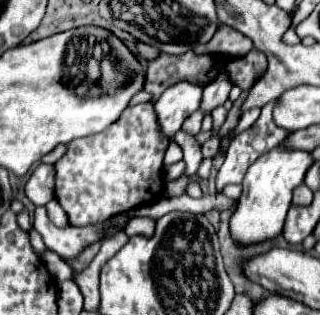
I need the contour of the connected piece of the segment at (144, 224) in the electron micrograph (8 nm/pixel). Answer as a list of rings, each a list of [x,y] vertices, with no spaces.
[[[131,218],[125,226],[127,236],[133,236],[133,234],[151,236],[153,230],[155,230],[155,220],[151,220],[151,218]]]

